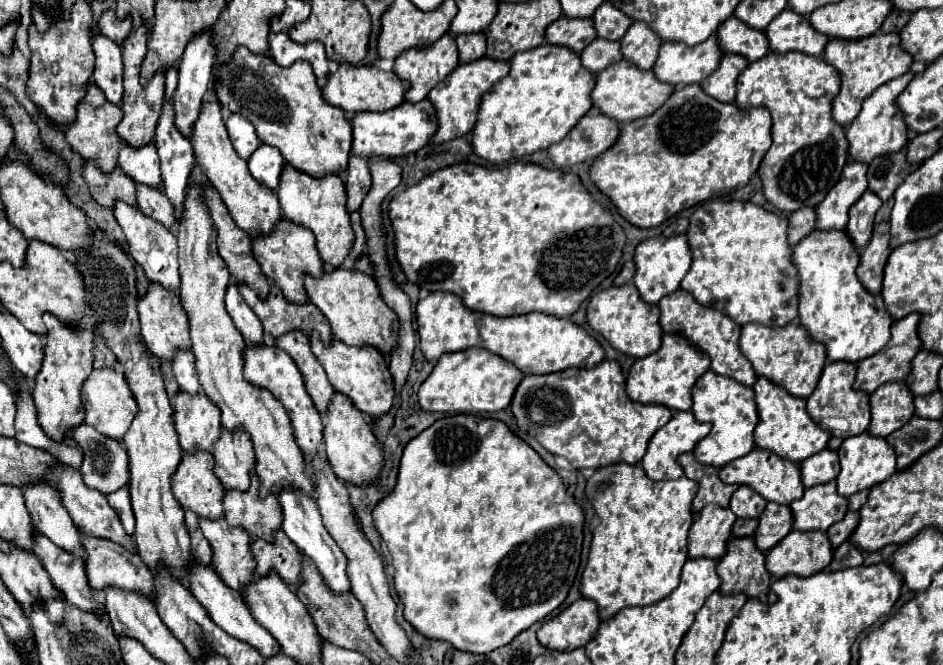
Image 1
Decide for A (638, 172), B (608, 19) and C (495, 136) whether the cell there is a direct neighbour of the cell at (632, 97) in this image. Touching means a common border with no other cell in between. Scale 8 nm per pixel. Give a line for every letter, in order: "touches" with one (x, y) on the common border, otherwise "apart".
A: touches (651, 113)
B: apart
C: touches (592, 90)

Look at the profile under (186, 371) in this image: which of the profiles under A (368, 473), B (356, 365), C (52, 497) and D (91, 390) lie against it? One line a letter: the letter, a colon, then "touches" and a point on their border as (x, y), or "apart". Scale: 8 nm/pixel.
A: apart
B: apart
C: apart
D: apart

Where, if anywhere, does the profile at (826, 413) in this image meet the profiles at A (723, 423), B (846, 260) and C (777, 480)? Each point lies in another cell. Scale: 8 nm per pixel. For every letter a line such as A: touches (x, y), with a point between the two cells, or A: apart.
A: apart
B: touches (842, 360)
C: apart

